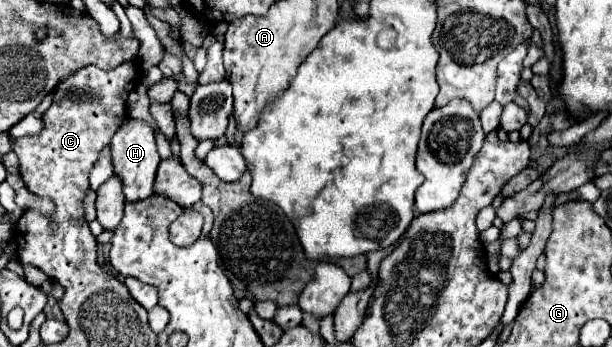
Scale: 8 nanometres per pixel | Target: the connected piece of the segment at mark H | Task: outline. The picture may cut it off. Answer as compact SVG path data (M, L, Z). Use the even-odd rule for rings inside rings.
M128 119L122 129L116 131L116 135L110 141L110 155L112 155L112 167L114 175L122 181L122 193L126 201L140 201L150 195L154 195L154 173L158 169L160 155L156 151L154 131L146 121L140 119Z

